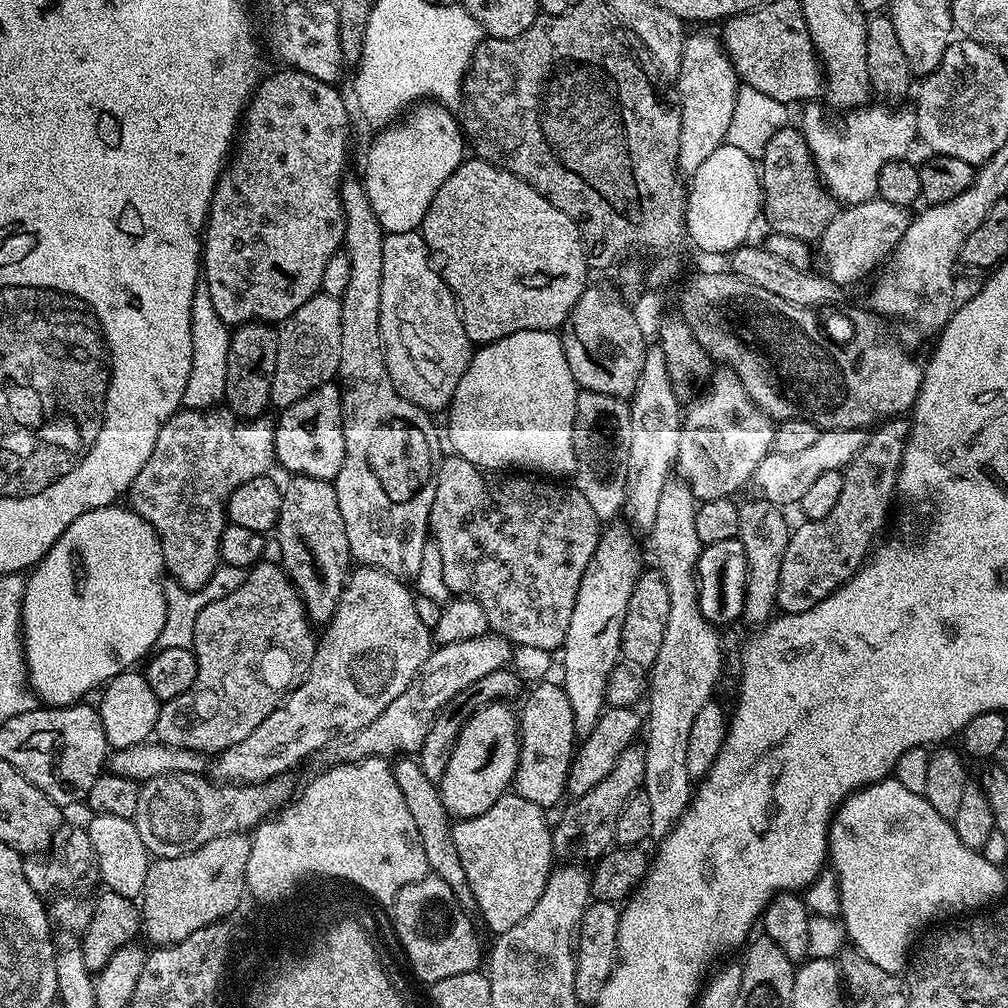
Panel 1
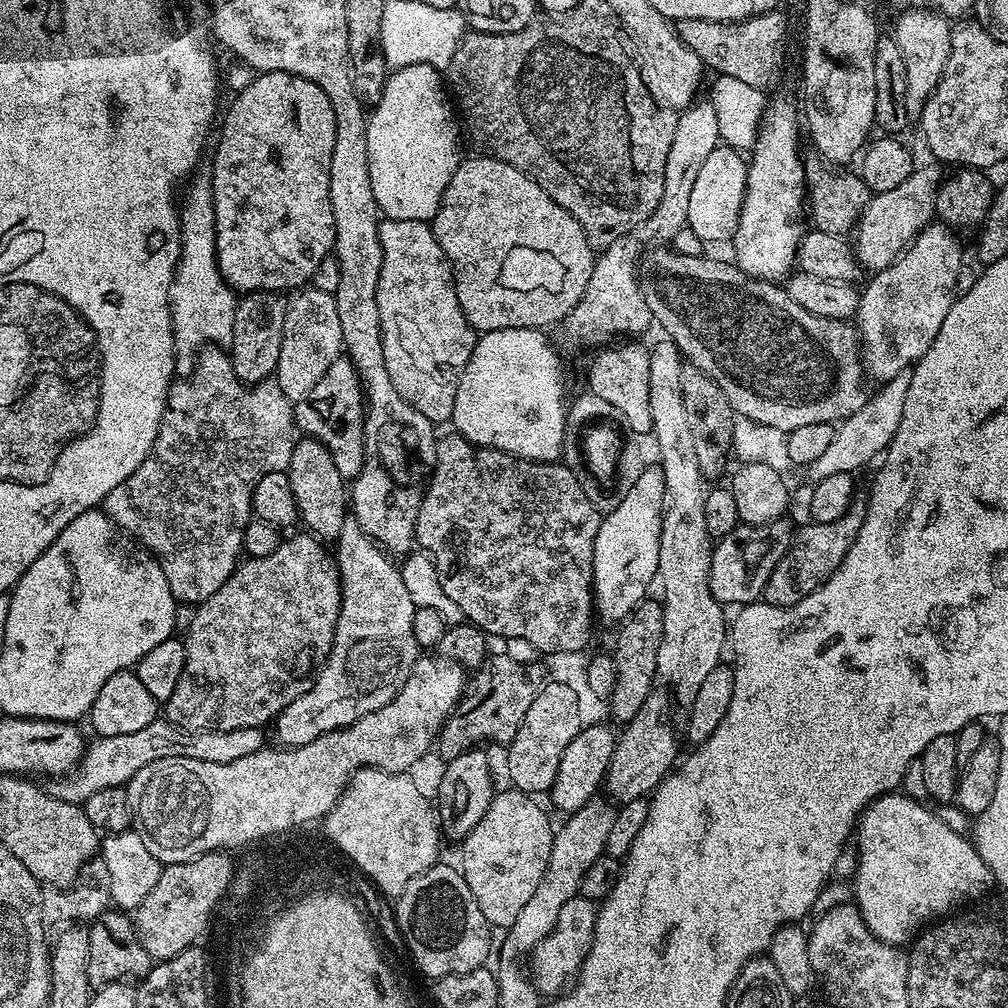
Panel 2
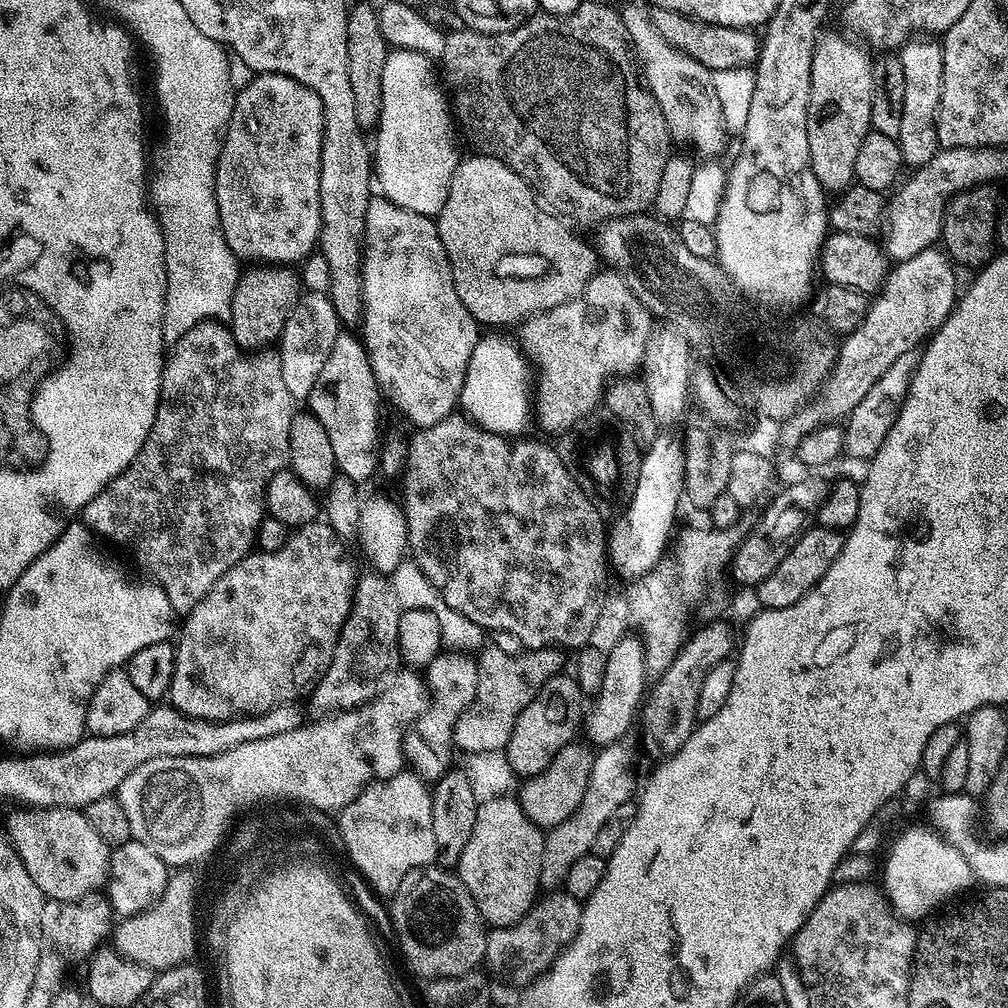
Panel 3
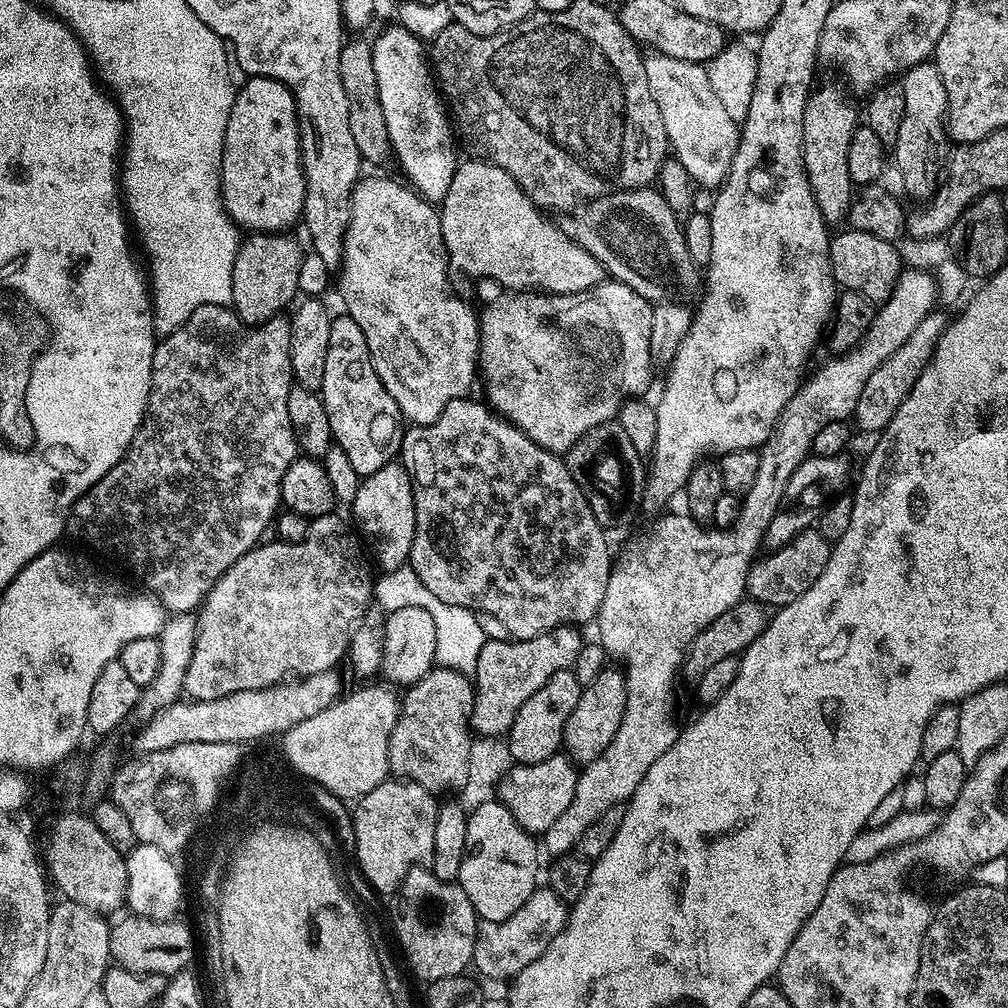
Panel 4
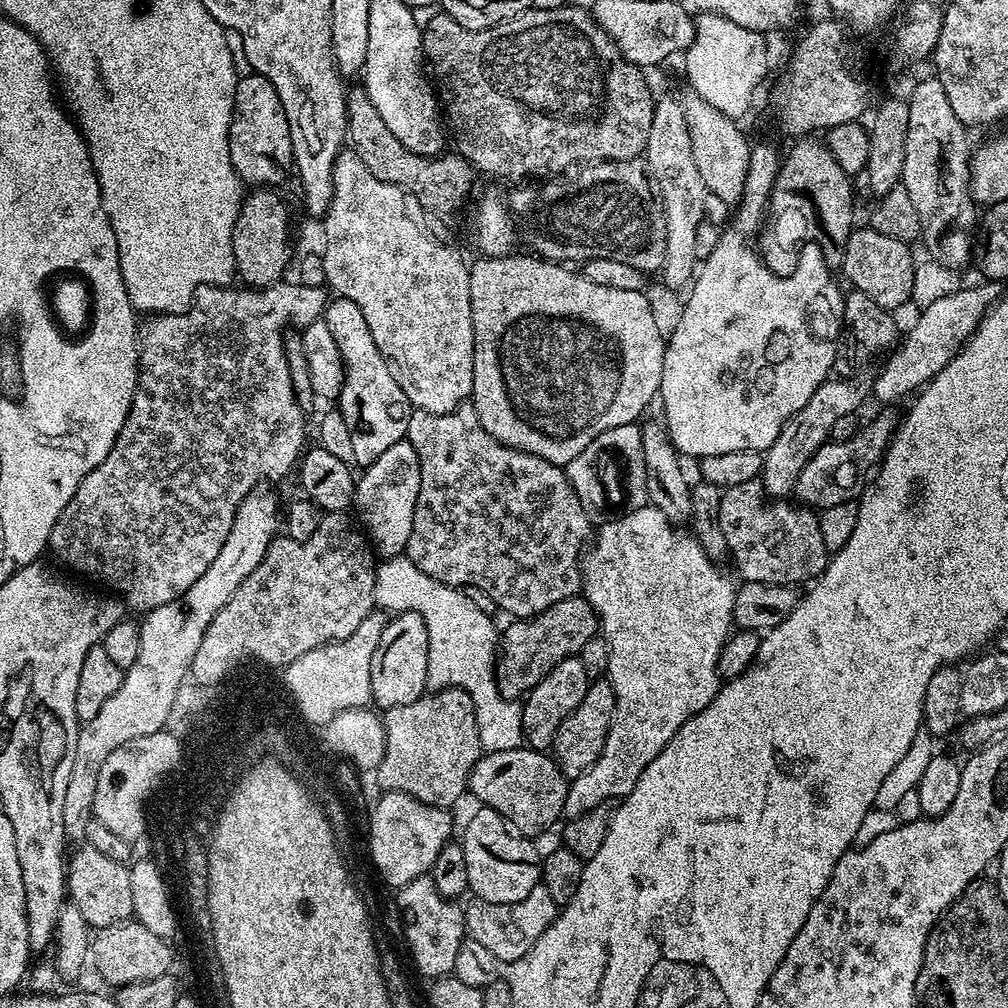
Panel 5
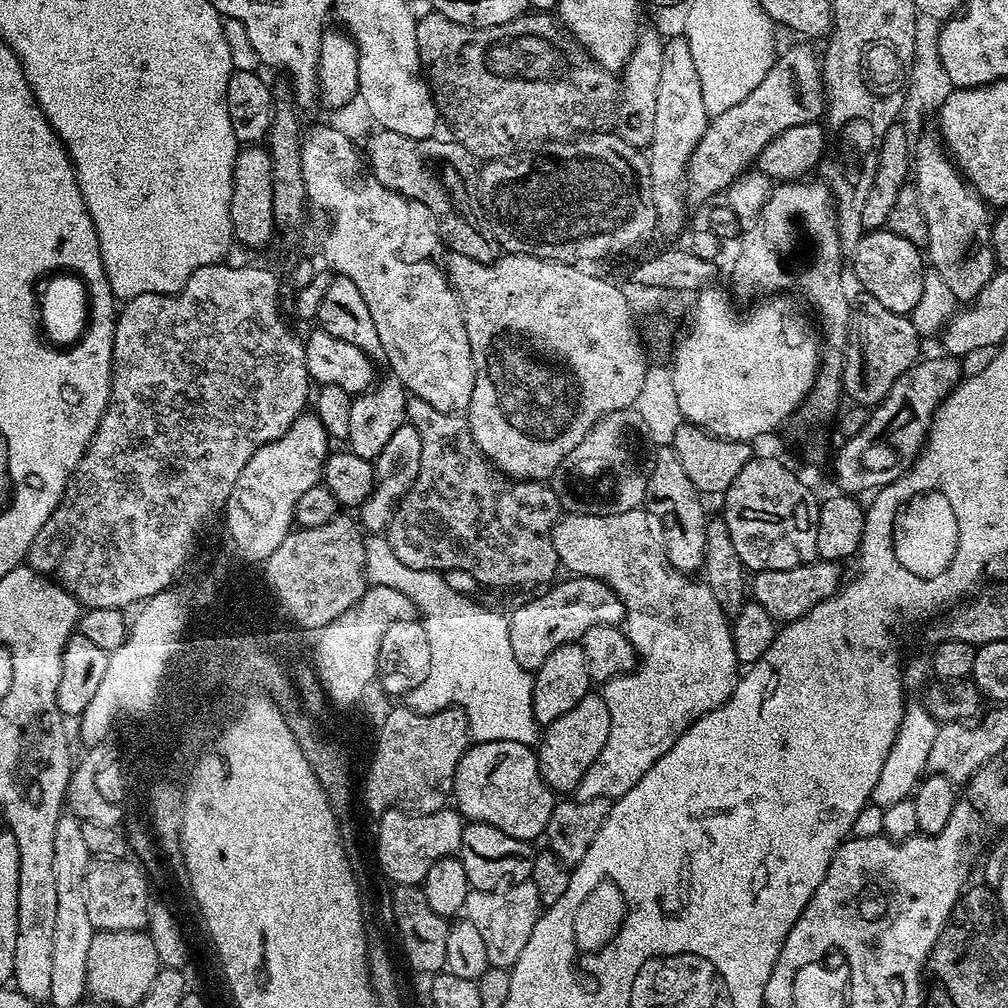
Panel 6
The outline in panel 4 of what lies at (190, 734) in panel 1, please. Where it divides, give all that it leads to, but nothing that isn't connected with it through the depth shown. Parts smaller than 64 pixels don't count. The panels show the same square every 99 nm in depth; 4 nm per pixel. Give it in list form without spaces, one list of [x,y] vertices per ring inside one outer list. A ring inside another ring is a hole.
[[[329,514],[315,517],[308,525],[308,536],[304,541],[297,544],[287,544],[285,542],[275,542],[276,544],[261,542],[257,544],[255,548],[250,549],[246,554],[242,554],[242,558],[238,558],[238,562],[234,562],[234,566],[230,566],[230,570],[226,570],[226,574],[222,574],[222,578],[218,578],[218,582],[208,591],[208,597],[205,598],[202,607],[199,609],[193,656],[190,658],[189,665],[186,666],[185,670],[183,691],[187,695],[190,694],[189,697],[192,700],[213,700],[230,694],[238,694],[242,690],[262,690],[263,688],[269,688],[271,684],[287,681],[289,678],[303,678],[313,676],[319,672],[329,672],[337,667],[336,663],[343,656],[345,659],[354,639],[354,633],[361,627],[360,619],[363,618],[368,603],[370,605],[373,603],[374,575],[372,576],[371,570],[368,569],[370,560],[368,556],[367,558],[364,557],[366,548],[364,544],[364,548],[360,545],[361,537],[359,535],[356,537],[348,529],[347,522],[336,515]]]

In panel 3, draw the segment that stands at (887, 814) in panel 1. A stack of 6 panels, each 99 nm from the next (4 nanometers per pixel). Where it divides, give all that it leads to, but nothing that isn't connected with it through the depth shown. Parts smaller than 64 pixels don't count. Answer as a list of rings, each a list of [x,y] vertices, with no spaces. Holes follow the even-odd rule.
[[[921,827],[908,829],[894,841],[892,849],[888,852],[888,861],[884,864],[883,891],[896,914],[903,916],[909,922],[916,922],[919,916],[927,917],[935,913],[953,898],[967,893],[969,891],[967,888],[974,884],[974,877],[964,852],[932,828]],[[959,892],[964,893],[959,894]],[[951,896],[956,897],[951,898]],[[927,912],[932,913],[927,914]]]

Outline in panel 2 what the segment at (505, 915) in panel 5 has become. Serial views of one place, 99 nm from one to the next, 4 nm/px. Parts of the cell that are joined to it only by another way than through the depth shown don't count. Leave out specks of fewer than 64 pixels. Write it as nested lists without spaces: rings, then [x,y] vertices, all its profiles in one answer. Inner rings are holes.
[[[581,895],[570,898],[570,902],[562,906],[562,914],[558,914],[554,930],[534,949],[534,955],[531,957],[532,968],[536,971],[534,983],[541,993],[560,994],[573,983],[592,946],[597,911],[597,901],[588,900]]]

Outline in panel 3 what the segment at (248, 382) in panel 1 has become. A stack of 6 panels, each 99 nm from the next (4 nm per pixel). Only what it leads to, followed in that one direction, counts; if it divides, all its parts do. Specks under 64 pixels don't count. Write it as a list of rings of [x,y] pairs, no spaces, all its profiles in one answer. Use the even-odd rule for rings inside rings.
[[[252,266],[243,273],[236,283],[232,299],[230,327],[232,337],[245,350],[264,350],[271,342],[279,341],[282,330],[286,326],[286,318],[294,310],[294,306],[302,295],[300,274],[292,266]]]

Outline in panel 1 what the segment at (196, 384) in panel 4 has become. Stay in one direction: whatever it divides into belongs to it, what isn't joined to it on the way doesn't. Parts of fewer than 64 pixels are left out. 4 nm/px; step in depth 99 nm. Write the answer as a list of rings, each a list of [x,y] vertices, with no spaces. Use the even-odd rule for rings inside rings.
[[[181,407],[180,411],[170,416],[162,426],[162,430],[158,434],[158,442],[154,442],[154,450],[150,454],[150,458],[146,458],[146,466],[142,466],[142,470],[138,470],[138,478],[134,478],[134,482],[128,488],[126,493],[127,507],[138,513],[142,518],[146,518],[146,522],[150,522],[150,526],[154,526],[154,530],[160,536],[160,544],[164,547],[165,573],[175,583],[182,585],[183,588],[189,588],[191,592],[199,592],[202,586],[206,586],[206,582],[210,582],[210,578],[216,572],[216,569],[221,567],[220,543],[224,529],[229,523],[228,499],[234,494],[234,490],[238,490],[238,486],[265,475],[269,471],[268,467],[273,467],[276,458],[276,430],[271,423],[267,424],[266,421],[267,419],[264,418],[241,420],[233,412],[227,410],[197,410]]]

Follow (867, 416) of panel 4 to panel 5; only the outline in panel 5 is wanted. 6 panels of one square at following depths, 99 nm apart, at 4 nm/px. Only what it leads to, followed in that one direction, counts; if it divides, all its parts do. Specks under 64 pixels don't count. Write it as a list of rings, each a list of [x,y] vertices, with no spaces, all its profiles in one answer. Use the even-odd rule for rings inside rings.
[[[983,283],[977,288],[962,286],[954,294],[938,298],[938,302],[930,302],[930,306],[919,309],[920,317],[913,322],[908,337],[905,340],[903,337],[899,341],[898,347],[887,357],[889,360],[881,366],[880,377],[872,384],[873,394],[884,403],[884,406],[892,406],[888,404],[902,399],[903,396],[911,397],[917,390],[930,383],[960,353],[989,308],[1002,295],[999,283]]]

